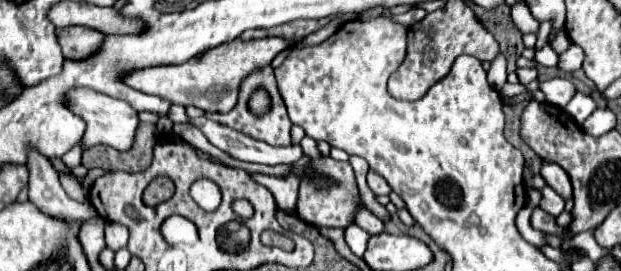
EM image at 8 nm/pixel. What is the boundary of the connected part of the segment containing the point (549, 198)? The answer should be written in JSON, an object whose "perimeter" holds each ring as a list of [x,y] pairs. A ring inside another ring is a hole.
{"perimeter":[[[545,186],[545,188],[541,190],[541,194],[543,194],[543,198],[541,198],[541,208],[543,208],[545,212],[549,212],[549,214],[553,214],[553,216],[559,216],[559,214],[565,210],[565,200],[563,200],[553,188]]]}

